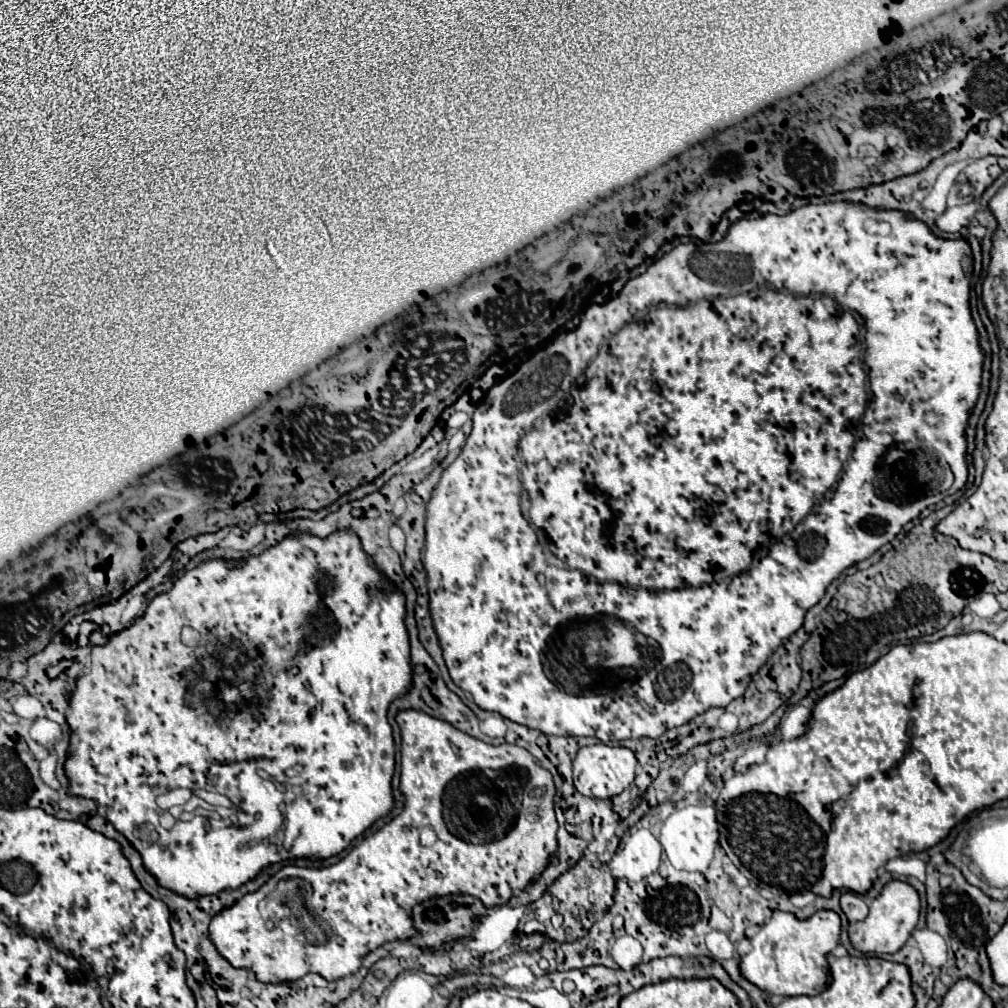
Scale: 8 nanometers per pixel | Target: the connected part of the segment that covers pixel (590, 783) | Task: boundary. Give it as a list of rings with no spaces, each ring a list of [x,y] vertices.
[[[606,744],[586,746],[574,758],[574,786],[582,796],[606,800],[622,794],[632,784],[632,780],[636,778],[636,766],[638,766],[638,760],[632,750],[612,748]]]

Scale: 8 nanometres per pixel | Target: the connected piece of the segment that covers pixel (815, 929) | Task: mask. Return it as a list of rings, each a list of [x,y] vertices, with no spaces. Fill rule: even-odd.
[[[776,910],[752,938],[752,950],[742,958],[740,970],[746,980],[766,990],[768,994],[782,996],[814,996],[822,992],[830,978],[826,956],[840,942],[840,916],[832,910],[820,910],[808,920],[796,920],[792,914]]]

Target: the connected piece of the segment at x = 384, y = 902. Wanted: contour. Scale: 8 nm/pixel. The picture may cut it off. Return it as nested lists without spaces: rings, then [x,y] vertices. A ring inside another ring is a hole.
[[[400,710],[400,712],[396,714],[396,722],[398,722],[400,734],[402,734],[400,792],[404,794],[404,800],[406,800],[402,812],[400,812],[394,820],[390,820],[384,828],[380,828],[376,834],[372,834],[372,836],[368,836],[366,840],[362,840],[362,842],[360,842],[350,854],[346,854],[340,862],[336,862],[336,864],[332,864],[332,866],[326,866],[326,868],[282,866],[282,868],[280,868],[274,876],[270,876],[270,880],[268,880],[264,886],[260,886],[256,892],[246,894],[246,896],[242,896],[240,900],[236,900],[232,906],[220,910],[220,912],[212,918],[212,922],[210,922],[210,926],[208,926],[208,932],[210,932],[210,940],[212,940],[212,944],[216,946],[218,954],[220,954],[224,960],[228,960],[234,968],[244,968],[244,970],[252,972],[252,974],[256,976],[256,980],[260,980],[260,982],[264,982],[264,984],[294,982],[294,980],[298,980],[298,978],[302,978],[302,976],[306,976],[306,974],[318,974],[318,976],[322,976],[322,978],[334,982],[334,980],[340,980],[340,978],[346,978],[346,976],[358,972],[358,968],[360,968],[360,964],[362,964],[362,958],[364,958],[366,954],[370,954],[372,950],[380,948],[382,944],[392,942],[392,940],[408,940],[410,936],[416,936],[418,930],[414,928],[414,920],[412,920],[412,906],[414,906],[414,904],[426,902],[426,900],[430,900],[430,898],[434,898],[434,896],[448,896],[448,894],[470,894],[470,896],[476,896],[476,898],[482,900],[482,904],[484,904],[486,908],[492,908],[492,906],[498,906],[498,904],[506,904],[518,890],[524,890],[528,884],[532,884],[532,882],[544,872],[544,868],[546,868],[548,864],[558,862],[558,860],[556,860],[556,850],[558,850],[556,830],[558,830],[558,822],[556,822],[556,816],[554,816],[554,794],[556,794],[554,780],[552,780],[552,774],[550,774],[546,768],[542,768],[542,766],[536,762],[536,758],[534,758],[528,750],[524,750],[524,748],[520,748],[520,746],[516,746],[516,744],[506,744],[506,742],[504,742],[504,744],[498,744],[498,746],[486,744],[486,742],[482,742],[482,740],[478,740],[478,738],[472,738],[472,736],[468,736],[468,734],[456,730],[452,724],[448,724],[448,722],[444,722],[444,720],[440,720],[440,718],[428,716],[428,714],[422,712],[422,710]],[[426,826],[434,828],[436,836],[438,836],[438,840],[434,842],[434,846],[422,846],[422,844],[420,844],[420,832],[422,832],[422,828],[426,828]],[[290,876],[298,876],[298,878],[308,880],[308,882],[312,884],[312,890],[314,890],[314,894],[312,894],[314,900],[312,900],[312,910],[310,910],[310,914],[314,916],[314,920],[308,924],[308,928],[306,928],[308,934],[306,934],[304,938],[300,938],[298,934],[294,934],[292,928],[288,928],[288,930],[282,930],[282,928],[268,930],[266,924],[264,924],[264,920],[262,920],[262,916],[260,916],[260,912],[258,912],[258,902],[260,902],[270,890],[274,890],[274,886],[276,886],[278,880],[290,878]]]

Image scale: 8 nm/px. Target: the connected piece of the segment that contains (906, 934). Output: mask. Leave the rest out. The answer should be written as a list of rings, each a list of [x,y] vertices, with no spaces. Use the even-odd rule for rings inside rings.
[[[888,882],[882,894],[872,902],[870,914],[862,922],[852,922],[848,928],[852,946],[860,952],[868,954],[894,954],[898,952],[906,940],[912,936],[920,916],[920,896],[918,892],[906,882]]]

